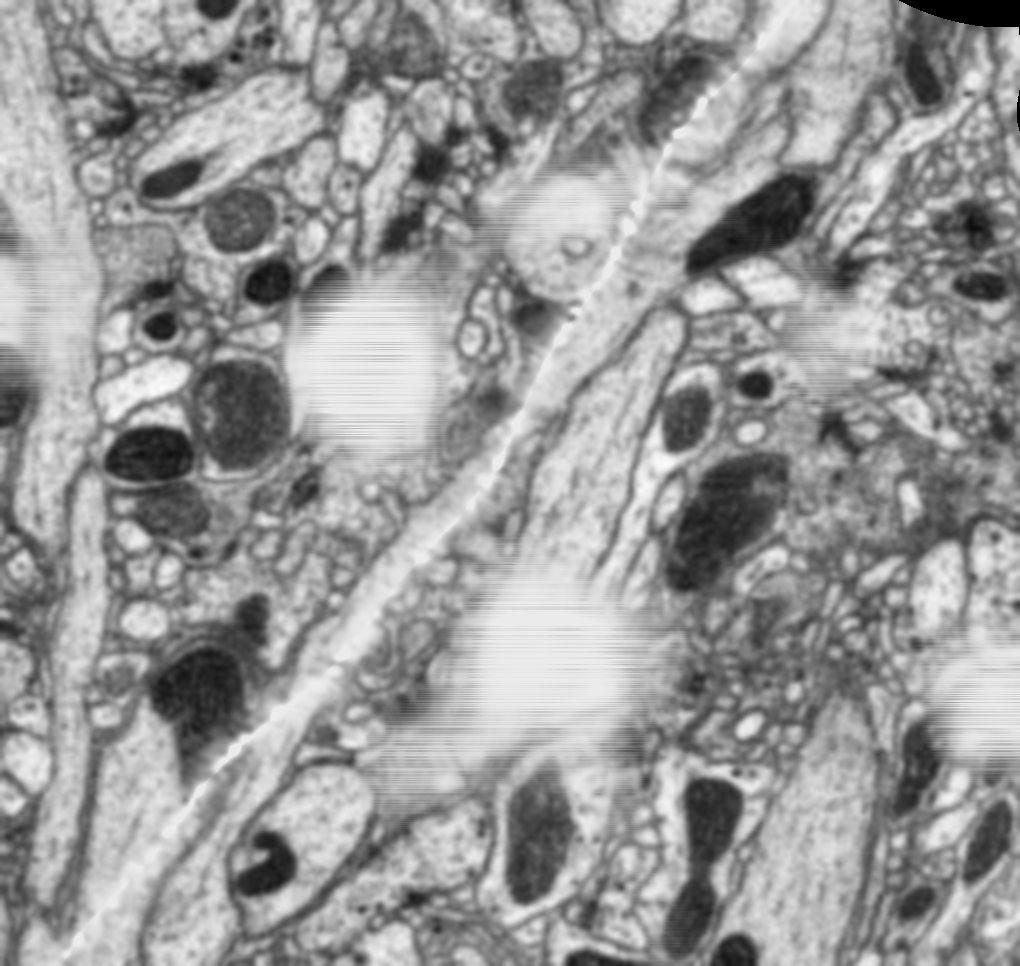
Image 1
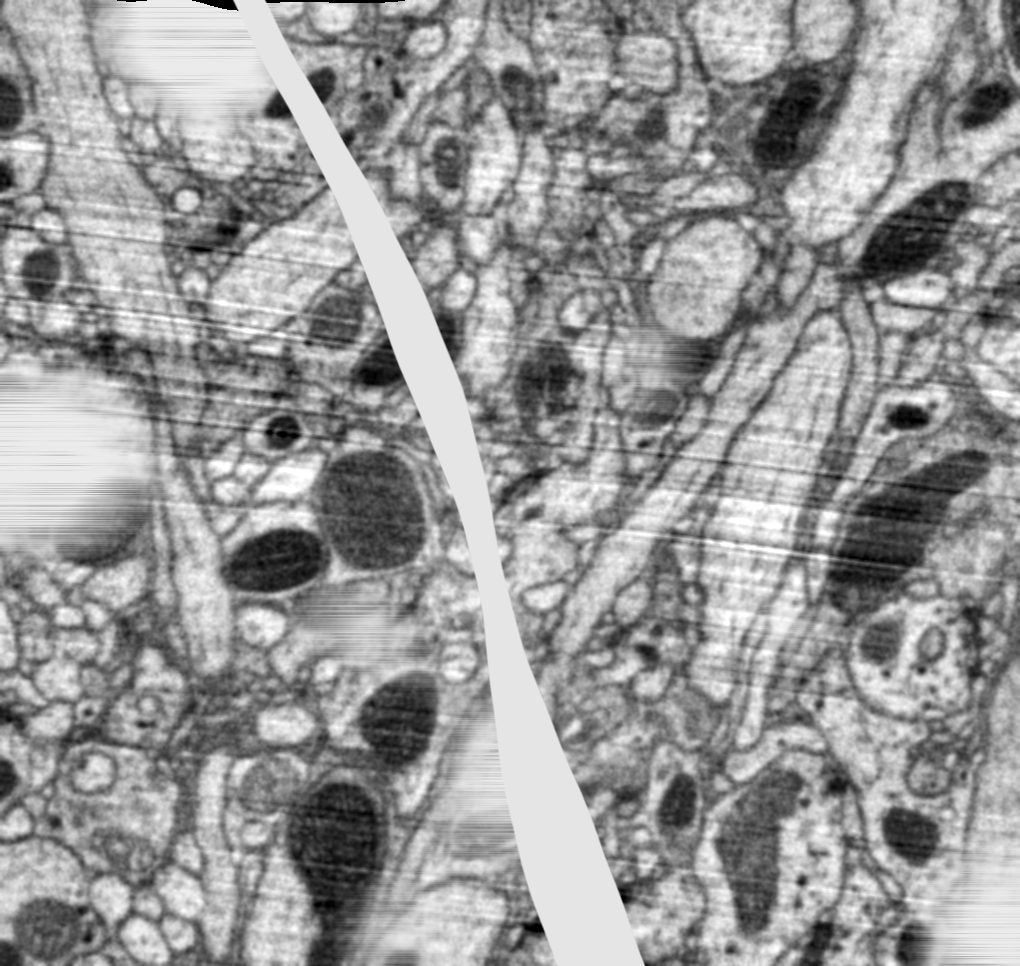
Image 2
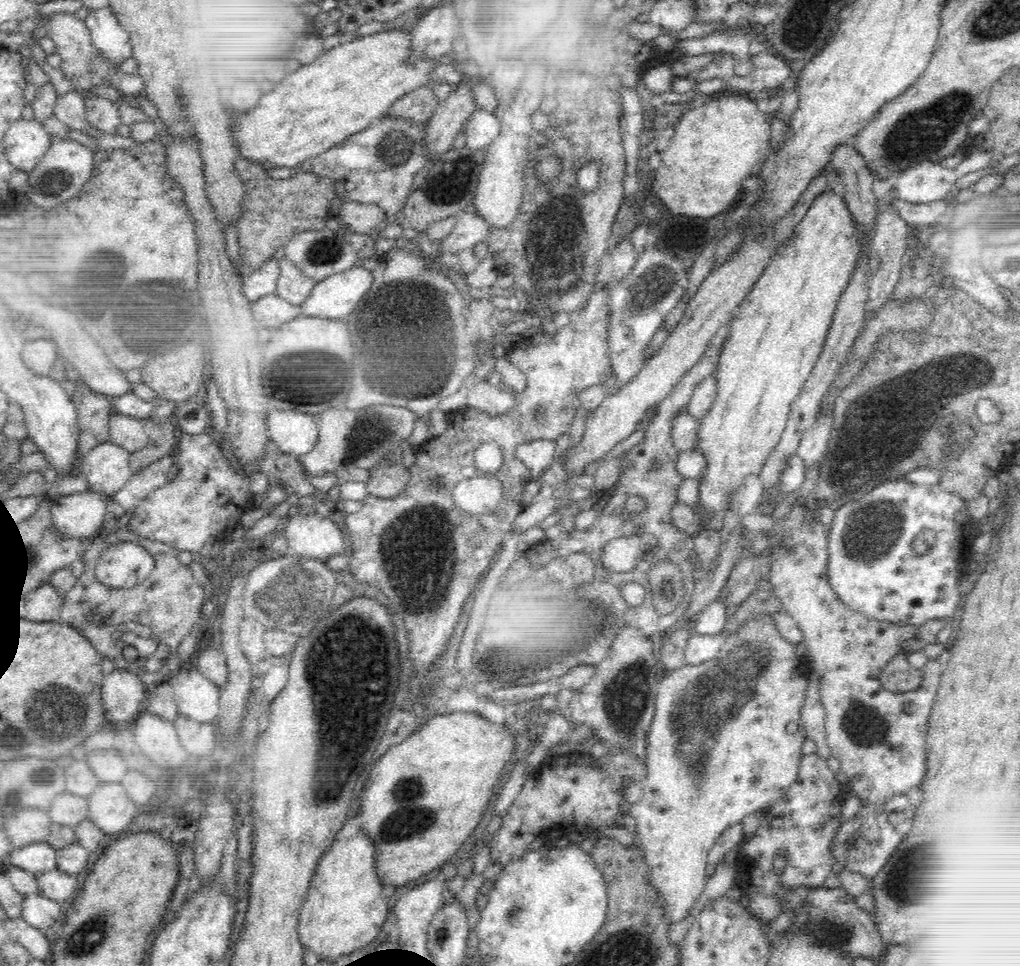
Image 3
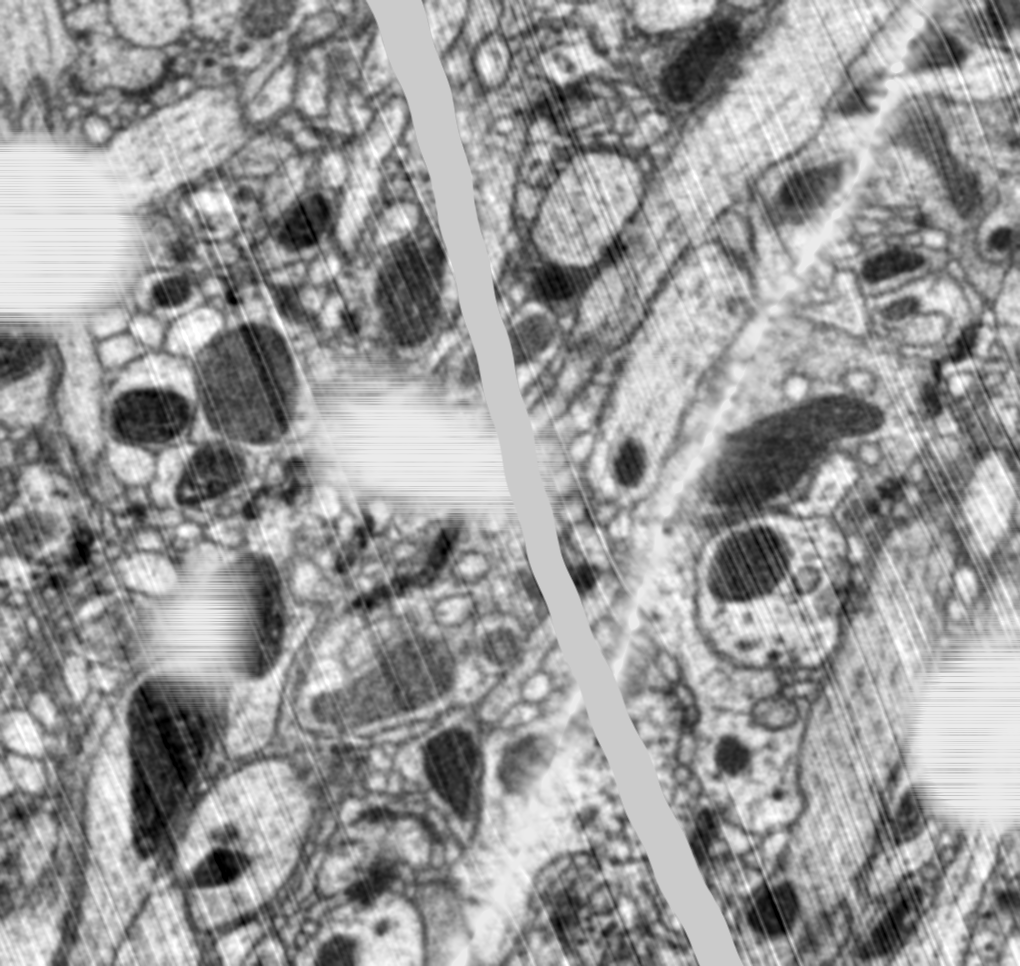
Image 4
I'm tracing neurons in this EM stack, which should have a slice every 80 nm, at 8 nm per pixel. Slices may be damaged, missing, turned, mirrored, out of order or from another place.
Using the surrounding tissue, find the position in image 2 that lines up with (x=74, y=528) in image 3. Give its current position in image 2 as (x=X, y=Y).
(x=37, y=743)

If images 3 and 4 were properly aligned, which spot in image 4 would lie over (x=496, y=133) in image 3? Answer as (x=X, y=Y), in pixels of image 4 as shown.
(x=345, y=185)

